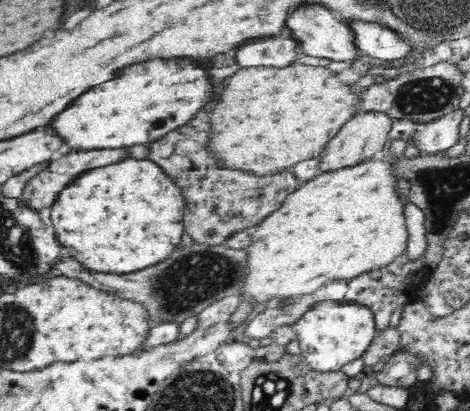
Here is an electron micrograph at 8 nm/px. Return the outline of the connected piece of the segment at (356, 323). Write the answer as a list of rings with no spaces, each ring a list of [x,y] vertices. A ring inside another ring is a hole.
[[[347,301],[315,303],[292,327],[301,348],[300,357],[313,370],[321,372],[341,369],[352,360],[363,357],[376,334],[373,312],[366,306]]]

